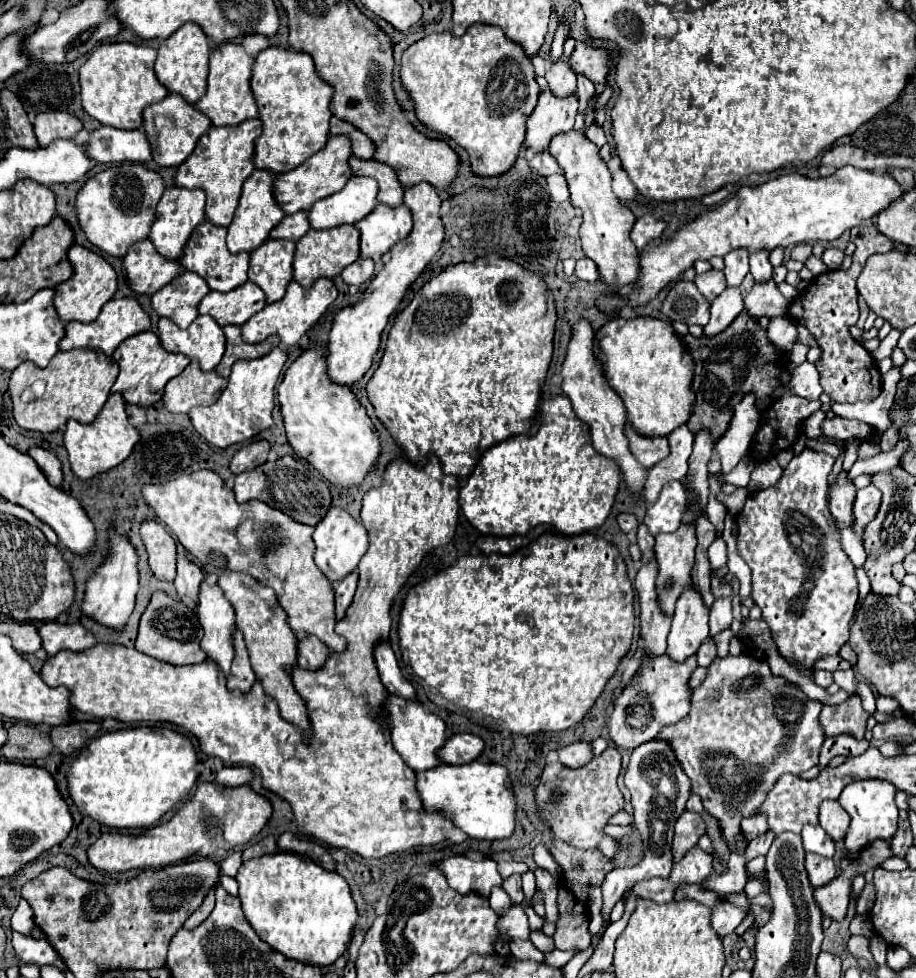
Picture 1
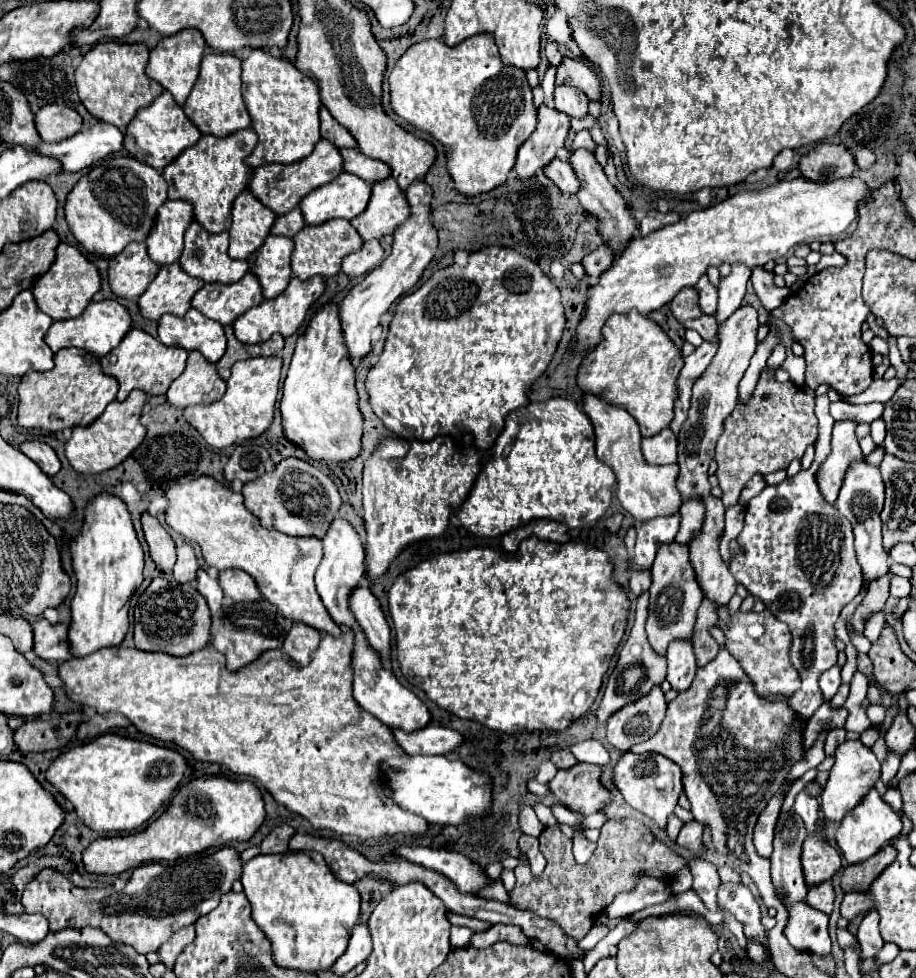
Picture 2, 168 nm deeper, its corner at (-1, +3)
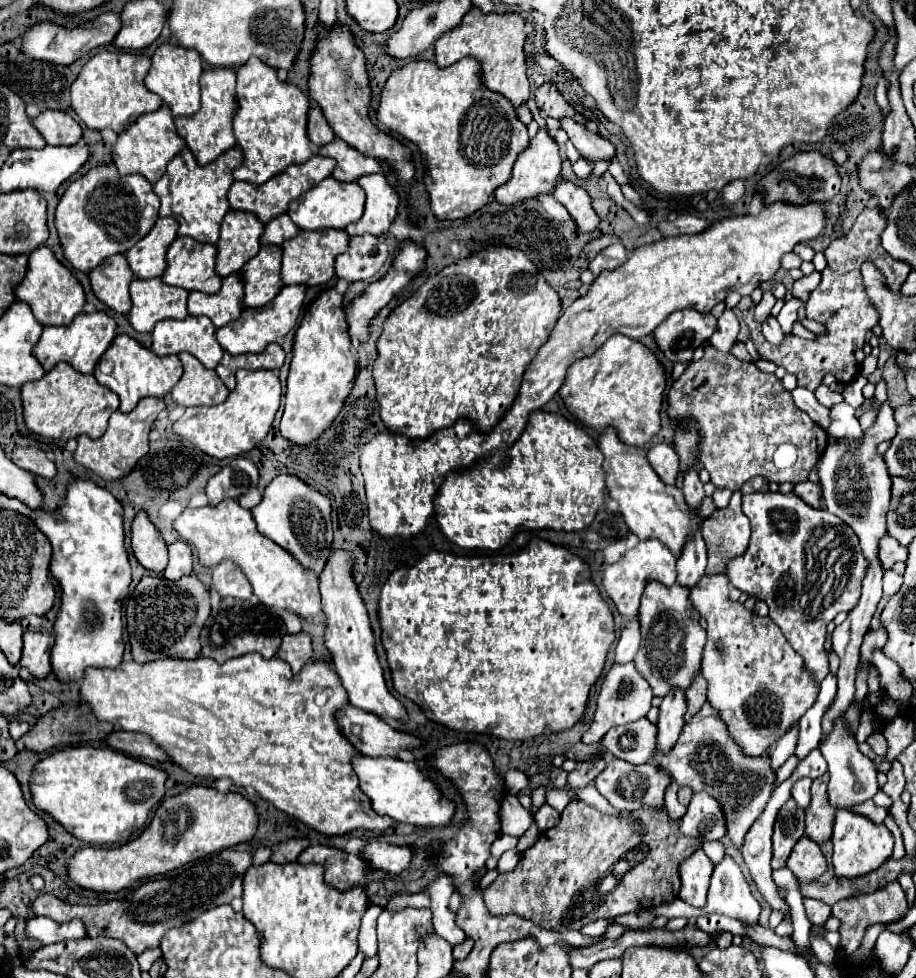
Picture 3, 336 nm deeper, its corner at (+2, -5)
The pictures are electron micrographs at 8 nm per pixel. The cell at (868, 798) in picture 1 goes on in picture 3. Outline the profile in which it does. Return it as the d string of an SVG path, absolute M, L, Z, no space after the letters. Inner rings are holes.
M837 812L835 832L833 832L833 874L837 878L857 878L877 870L893 854L893 836L881 824L871 824L867 818L853 812Z

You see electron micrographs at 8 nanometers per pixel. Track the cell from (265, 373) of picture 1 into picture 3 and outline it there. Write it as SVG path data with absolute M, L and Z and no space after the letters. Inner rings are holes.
M237 370L237 386L227 402L211 408L187 408L185 414L173 424L173 432L201 452L213 458L231 458L249 452L271 430L275 414L281 406L281 384L277 374L269 370Z

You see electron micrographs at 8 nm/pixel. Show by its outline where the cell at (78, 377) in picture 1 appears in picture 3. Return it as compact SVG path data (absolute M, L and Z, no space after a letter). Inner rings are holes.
M61 362L41 380L23 384L23 416L25 424L33 434L45 438L79 438L81 434L89 438L101 438L107 430L109 416L119 408L119 398L109 388L101 386L91 374L81 374L73 366Z

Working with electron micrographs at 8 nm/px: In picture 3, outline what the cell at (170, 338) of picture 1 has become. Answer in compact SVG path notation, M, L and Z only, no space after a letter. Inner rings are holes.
M207 316L157 322L153 330L153 352L159 356L189 352L205 368L215 368L223 356L223 350L213 336L213 322Z

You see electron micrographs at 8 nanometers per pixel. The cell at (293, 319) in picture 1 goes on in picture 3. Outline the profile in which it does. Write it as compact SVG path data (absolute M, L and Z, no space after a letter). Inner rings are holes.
M293 284L293 286L283 286L281 292L263 308L247 308L237 320L229 322L227 326L217 330L217 342L221 344L223 350L227 350L229 354L237 356L237 354L249 354L249 352L261 352L265 350L267 344L277 342L281 344L283 336L297 324L299 312L301 312L301 304L305 298L305 286L301 284Z

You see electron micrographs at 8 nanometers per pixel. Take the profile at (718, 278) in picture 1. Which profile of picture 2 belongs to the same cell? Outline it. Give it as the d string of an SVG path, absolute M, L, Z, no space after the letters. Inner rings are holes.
M704 274L698 284L696 284L696 290L700 294L700 308L706 312L706 314L714 314L716 312L716 286L708 280L708 276Z

